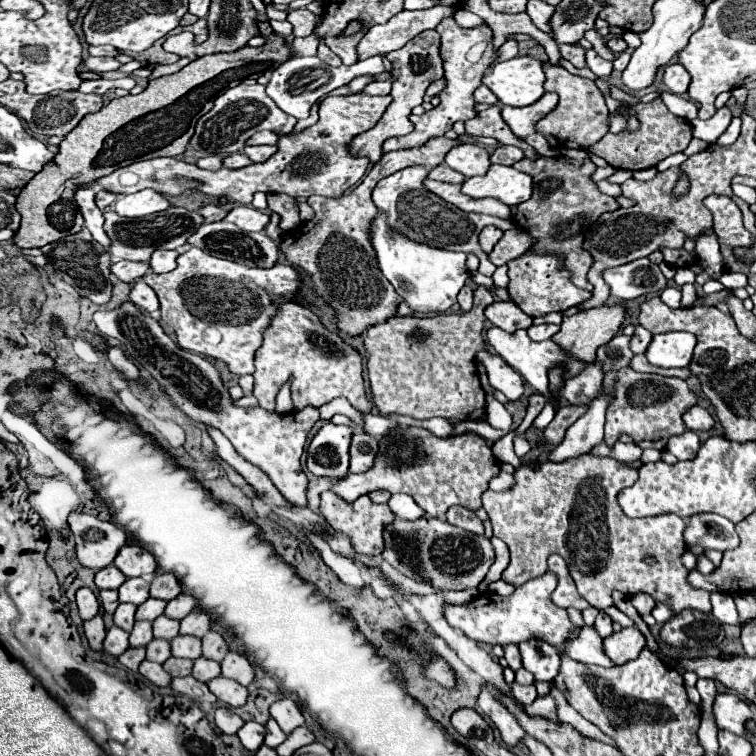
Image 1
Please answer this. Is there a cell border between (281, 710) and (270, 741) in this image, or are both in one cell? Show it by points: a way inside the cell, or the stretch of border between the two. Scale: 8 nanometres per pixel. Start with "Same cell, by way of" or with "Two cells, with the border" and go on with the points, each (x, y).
Two cells, with the border (271, 718), (274, 718), (278, 722), (280, 729), (282, 729), (282, 731), (284, 731), (284, 733), (287, 736)

